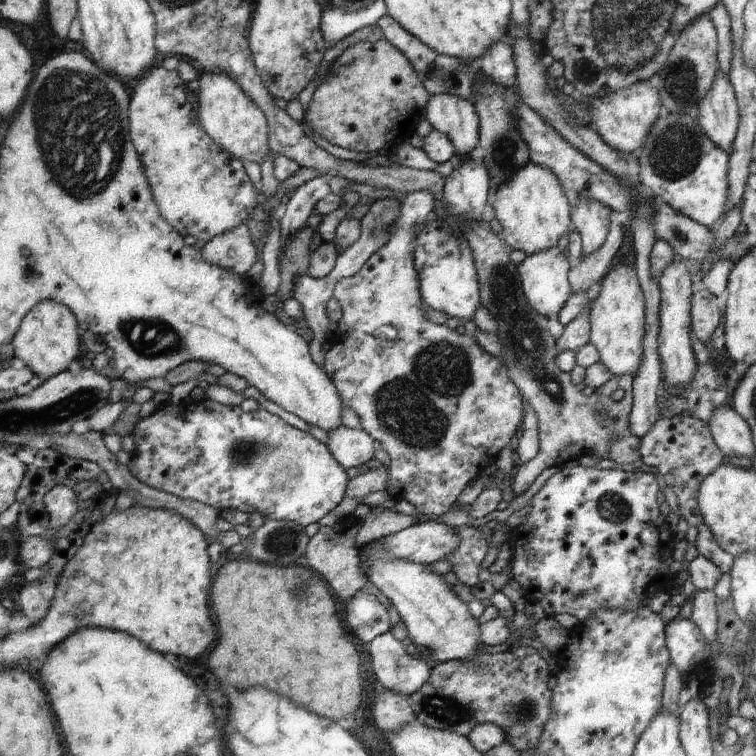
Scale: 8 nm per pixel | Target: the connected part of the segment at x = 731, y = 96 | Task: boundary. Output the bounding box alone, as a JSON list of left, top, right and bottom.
[696,68,739,150]

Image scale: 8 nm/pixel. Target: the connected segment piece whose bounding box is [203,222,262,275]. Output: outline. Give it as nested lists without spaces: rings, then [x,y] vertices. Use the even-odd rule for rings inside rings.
[[[244,225],[209,241],[203,248],[204,258],[211,264],[223,266],[236,274],[246,275],[261,259],[261,250],[252,240],[250,228]]]

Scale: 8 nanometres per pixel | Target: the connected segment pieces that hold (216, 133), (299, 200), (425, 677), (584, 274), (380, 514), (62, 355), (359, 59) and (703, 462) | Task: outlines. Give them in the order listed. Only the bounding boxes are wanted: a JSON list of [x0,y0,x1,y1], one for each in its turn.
[[198,74,270,162],[280,176,332,259],[369,632,432,697],[568,222,624,294],[356,506,417,547],[13,300,85,379],[304,39,431,152],[639,414,724,526]]

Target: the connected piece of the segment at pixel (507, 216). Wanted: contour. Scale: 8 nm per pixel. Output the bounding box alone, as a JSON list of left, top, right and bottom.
[494,162,572,254]

